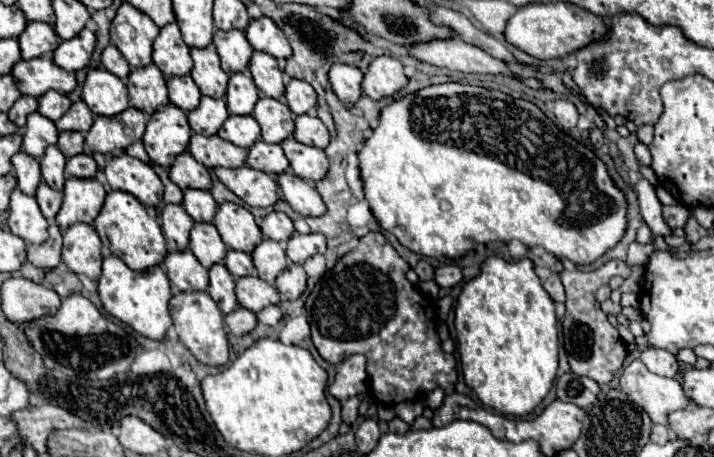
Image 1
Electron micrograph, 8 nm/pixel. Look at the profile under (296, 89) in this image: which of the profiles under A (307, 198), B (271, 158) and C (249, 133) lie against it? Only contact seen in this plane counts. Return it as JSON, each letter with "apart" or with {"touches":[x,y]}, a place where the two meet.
{"A":"apart","B":"apart","C":"apart"}

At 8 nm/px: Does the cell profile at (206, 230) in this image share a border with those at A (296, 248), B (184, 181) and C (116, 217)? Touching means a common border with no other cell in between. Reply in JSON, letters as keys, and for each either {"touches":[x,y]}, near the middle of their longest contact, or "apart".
{"A":"apart","B":"apart","C":"apart"}

